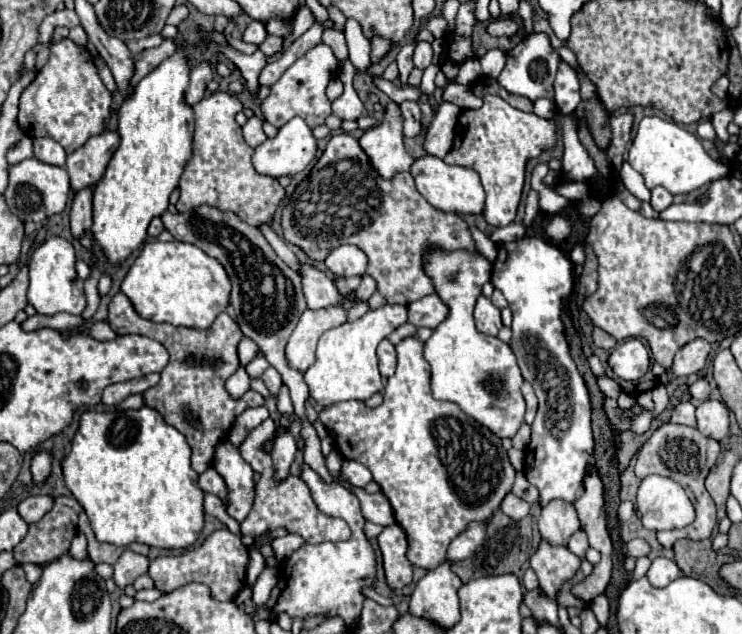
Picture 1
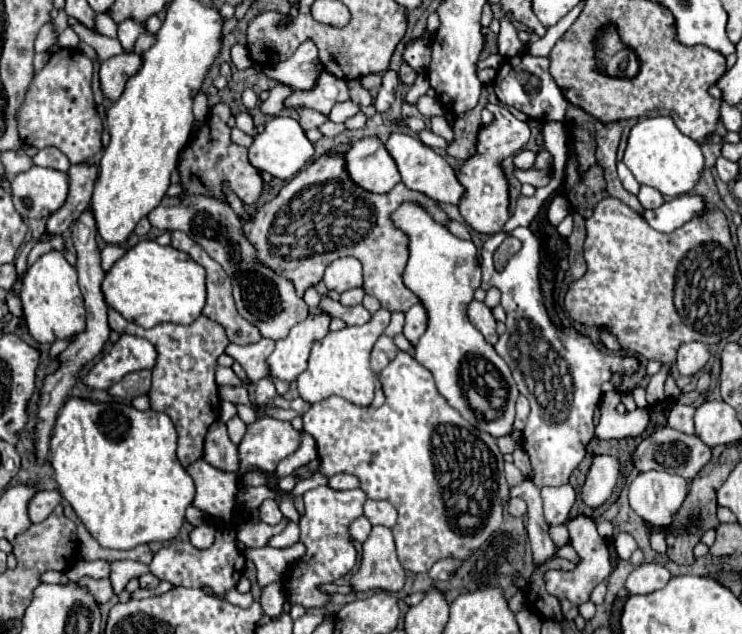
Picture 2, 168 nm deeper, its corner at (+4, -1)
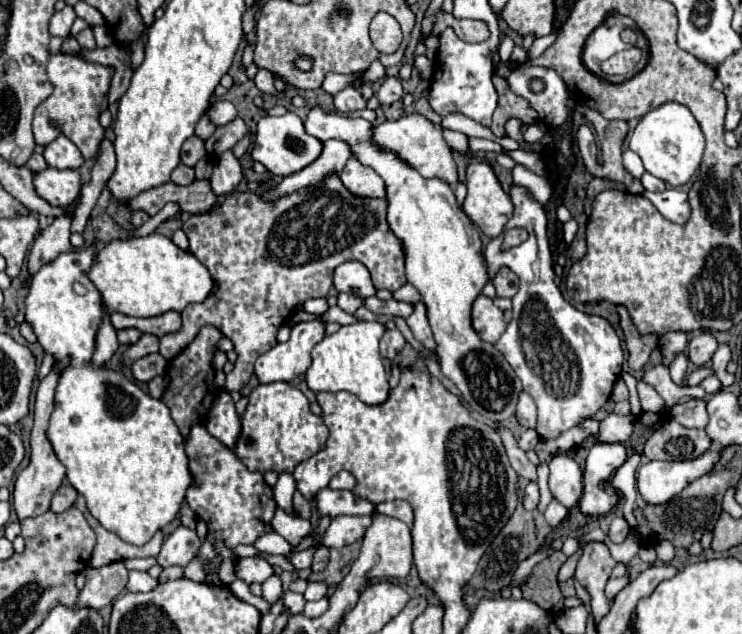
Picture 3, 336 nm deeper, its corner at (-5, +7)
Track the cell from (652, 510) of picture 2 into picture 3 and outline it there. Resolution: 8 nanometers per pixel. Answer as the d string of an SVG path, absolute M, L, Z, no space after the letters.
M709 449L691 461L647 461L637 469L637 491L651 505L667 503L691 481L711 471L717 457L719 451Z

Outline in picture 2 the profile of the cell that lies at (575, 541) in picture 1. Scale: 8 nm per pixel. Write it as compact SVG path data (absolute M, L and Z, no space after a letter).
M550 525L548 533L550 533L550 537L552 537L552 541L556 545L568 543L568 529L566 529L566 525Z

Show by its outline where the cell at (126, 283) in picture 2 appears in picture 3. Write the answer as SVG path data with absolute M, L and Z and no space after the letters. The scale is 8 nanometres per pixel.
M161 233L139 239L115 239L101 247L89 269L89 279L101 291L111 313L119 311L131 317L157 317L167 311L181 313L189 303L203 303L213 289L207 267Z

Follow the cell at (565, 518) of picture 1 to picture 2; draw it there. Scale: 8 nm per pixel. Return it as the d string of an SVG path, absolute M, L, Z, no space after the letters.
M570 483L556 485L556 487L542 487L542 501L544 501L544 519L548 525L562 525L568 519L568 513L574 505L576 493Z

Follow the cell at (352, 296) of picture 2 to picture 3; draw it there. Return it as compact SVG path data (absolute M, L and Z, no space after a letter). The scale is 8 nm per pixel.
M339 293L339 303L337 305L347 313L355 313L363 305L363 299L355 293Z

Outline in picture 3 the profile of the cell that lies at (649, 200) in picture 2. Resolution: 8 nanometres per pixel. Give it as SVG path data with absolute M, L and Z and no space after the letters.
M643 173L641 183L643 183L643 187L645 187L647 191L663 191L663 189L665 189L665 183L663 183L661 179L653 177L651 173Z

